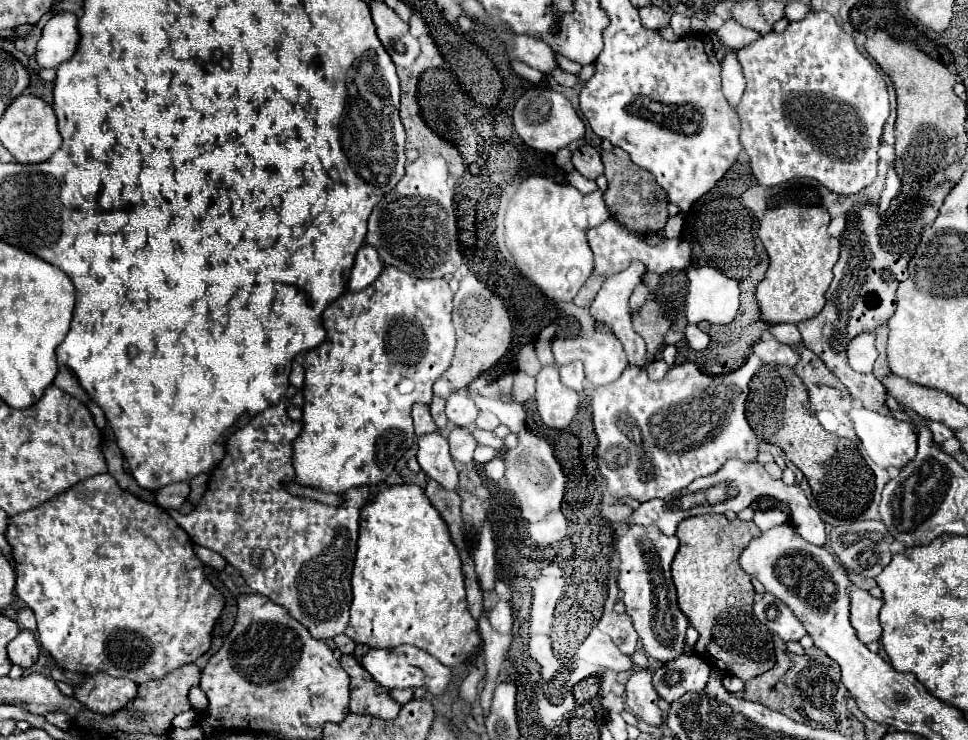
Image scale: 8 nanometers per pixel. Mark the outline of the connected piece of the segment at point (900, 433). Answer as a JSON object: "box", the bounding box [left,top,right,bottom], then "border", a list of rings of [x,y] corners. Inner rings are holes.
{"box":[851,407,917,467],"border":[[[857,407],[851,411],[851,419],[857,431],[857,437],[861,439],[865,451],[879,467],[905,467],[913,457],[917,455],[917,433],[907,421],[897,421],[893,417],[883,417],[879,413],[873,413],[865,407]]]}

